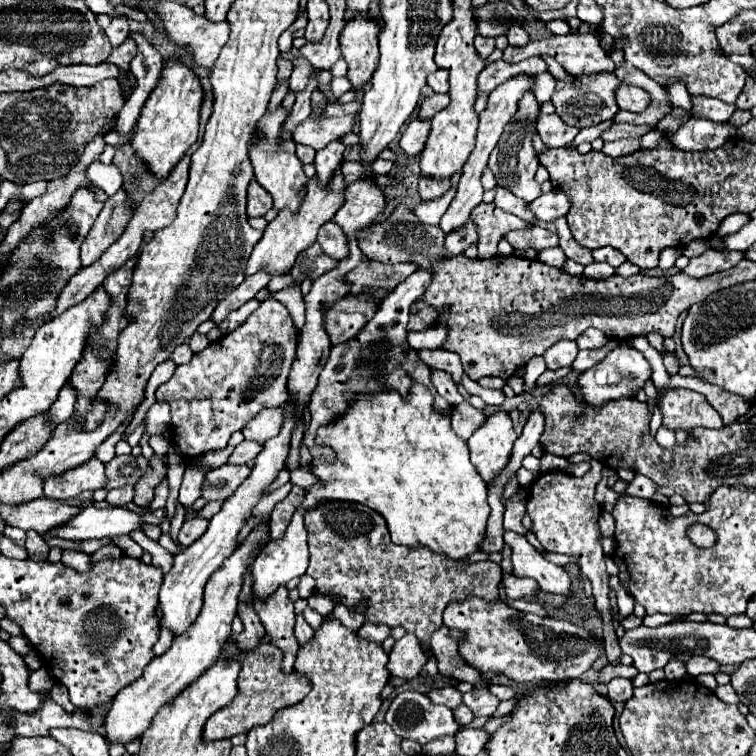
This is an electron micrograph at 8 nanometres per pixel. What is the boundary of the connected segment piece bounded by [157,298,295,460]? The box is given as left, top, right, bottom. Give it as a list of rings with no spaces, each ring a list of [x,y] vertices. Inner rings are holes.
[[[269,298],[235,332],[193,354],[189,364],[177,366],[175,374],[157,388],[157,398],[171,406],[175,444],[183,456],[193,460],[207,452],[223,450],[231,434],[241,430],[263,408],[285,404],[289,400],[285,380],[289,364],[293,364],[293,348],[293,320],[281,302]]]

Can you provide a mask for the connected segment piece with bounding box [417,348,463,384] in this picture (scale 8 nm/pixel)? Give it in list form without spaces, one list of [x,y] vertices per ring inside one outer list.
[[[417,350],[417,354],[421,354],[423,362],[431,368],[431,370],[443,370],[449,372],[455,384],[461,384],[463,378],[463,368],[459,362],[459,356],[455,352],[447,352],[447,350]]]

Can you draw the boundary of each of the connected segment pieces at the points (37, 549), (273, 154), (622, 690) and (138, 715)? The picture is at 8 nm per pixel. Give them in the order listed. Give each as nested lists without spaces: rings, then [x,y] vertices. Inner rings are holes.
[[[33,530],[27,532],[27,544],[25,544],[25,548],[27,548],[31,560],[47,560],[49,546],[47,546],[45,540],[41,540],[41,536],[37,536],[37,532],[33,532]]]
[[[279,106],[277,112],[265,112],[261,120],[257,122],[253,140],[249,142],[249,158],[255,168],[255,180],[273,196],[273,208],[283,210],[289,208],[291,212],[297,212],[301,198],[305,194],[305,182],[307,176],[303,174],[301,162],[295,154],[295,142],[291,138],[283,138],[283,124],[289,118],[289,112]]]
[[[613,678],[611,682],[609,682],[609,698],[613,700],[613,702],[627,702],[631,696],[633,696],[633,692],[631,692],[631,680],[627,680],[627,678]]]
[[[259,522],[253,532],[247,536],[247,540],[225,560],[213,576],[209,576],[209,584],[205,584],[205,596],[203,596],[203,608],[193,622],[193,628],[187,628],[183,636],[177,636],[173,640],[173,646],[163,654],[155,656],[151,664],[145,668],[141,680],[135,680],[133,684],[125,686],[117,696],[115,702],[105,718],[105,728],[107,728],[107,740],[109,742],[131,742],[139,738],[149,726],[153,716],[161,706],[171,702],[183,688],[187,688],[197,676],[201,676],[221,654],[223,644],[231,636],[231,620],[237,614],[237,596],[241,592],[241,578],[247,570],[247,562],[255,548],[265,542],[269,536],[267,534],[267,522]]]

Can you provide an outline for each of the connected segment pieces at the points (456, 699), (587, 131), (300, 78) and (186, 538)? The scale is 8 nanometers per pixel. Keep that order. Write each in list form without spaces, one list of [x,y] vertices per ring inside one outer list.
[[[445,686],[445,688],[429,692],[429,698],[433,702],[437,702],[437,704],[445,704],[451,710],[455,710],[461,704],[461,692],[457,688],[451,688],[451,686]]]
[[[613,119],[602,122],[597,126],[591,126],[584,129],[581,129],[580,132],[575,137],[575,140],[567,146],[568,148],[576,148],[579,144],[583,142],[591,143],[593,140],[598,138],[601,135],[603,130],[606,130],[613,124]]]
[[[301,56],[295,60],[295,68],[293,68],[293,74],[291,74],[291,92],[301,92],[305,86],[307,86],[307,80],[309,80],[309,74],[313,72],[313,66],[307,64],[307,60]]]
[[[193,518],[193,520],[185,520],[181,532],[179,532],[179,544],[181,546],[189,546],[193,544],[197,538],[201,538],[205,534],[207,528],[207,520],[205,518]]]

